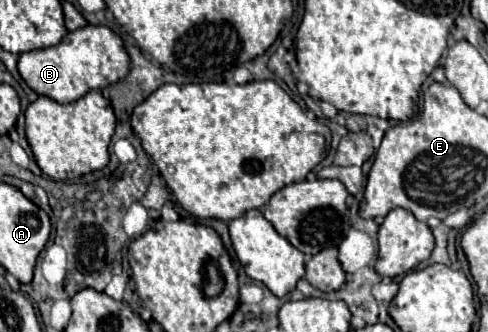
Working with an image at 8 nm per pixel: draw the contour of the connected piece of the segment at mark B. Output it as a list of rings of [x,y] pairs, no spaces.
[[[87,24],[85,28],[69,32],[57,46],[23,52],[19,56],[17,68],[25,84],[39,96],[69,104],[83,98],[91,90],[103,90],[105,86],[125,78],[129,72],[129,56],[121,38],[107,26]]]

